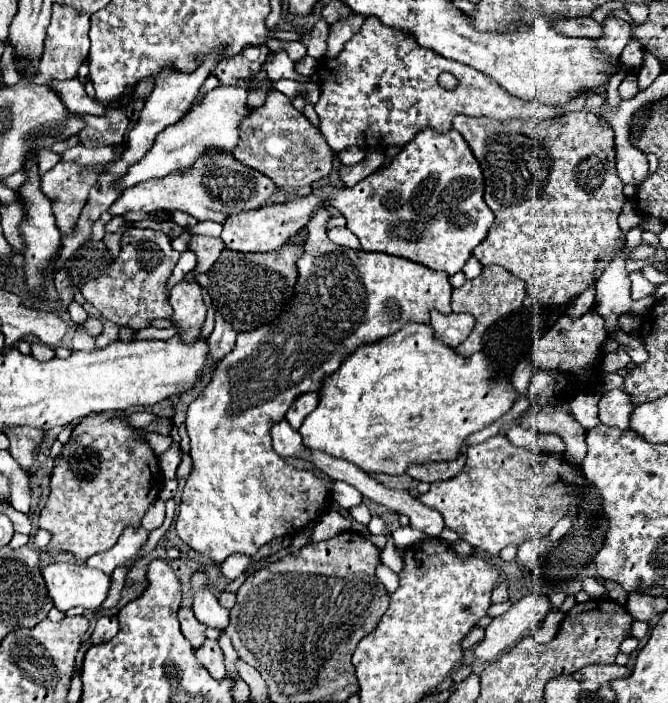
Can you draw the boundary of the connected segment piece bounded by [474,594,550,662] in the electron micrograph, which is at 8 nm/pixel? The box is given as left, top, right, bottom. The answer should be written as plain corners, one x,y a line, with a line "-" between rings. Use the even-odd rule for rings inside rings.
530,594
518,600
506,614
496,616
490,622
484,640
474,648
474,656
482,662
494,662
504,650
516,644
530,628
540,624
548,612
550,602
546,596

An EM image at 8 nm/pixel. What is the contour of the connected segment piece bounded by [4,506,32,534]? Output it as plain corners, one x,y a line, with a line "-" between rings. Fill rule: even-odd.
6,506
6,512
4,512
4,514
10,518
10,522
12,522
12,526
14,526
14,532
30,534
32,524
30,524
30,520
28,520
28,516
26,516
26,514
20,514
20,512
18,512
18,510
14,510
12,506

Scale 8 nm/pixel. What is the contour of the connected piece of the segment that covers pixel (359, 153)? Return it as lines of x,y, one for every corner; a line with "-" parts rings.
352,146
352,148
340,152
342,164
358,164
358,162
364,160
364,156
366,156
366,152
362,148
358,148
358,146

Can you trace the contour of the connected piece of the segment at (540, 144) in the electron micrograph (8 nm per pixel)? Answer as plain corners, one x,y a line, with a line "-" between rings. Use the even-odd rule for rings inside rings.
580,110
538,124
520,118
494,120
458,114
452,120
452,128
472,146
486,180
484,200
496,216
496,224
492,224
486,240
478,244
472,254
484,266
500,264
516,278
524,280
528,294
542,306
566,304
590,288
594,284
596,262
606,256
614,258
622,248
622,244
618,244
618,214
626,198
622,194
624,184
616,174
614,132
610,124
594,116
594,112

